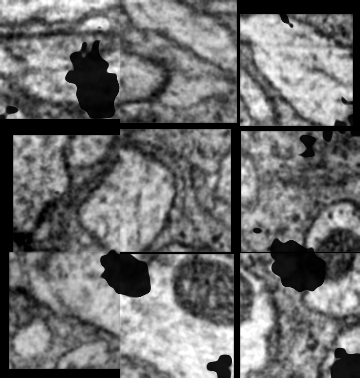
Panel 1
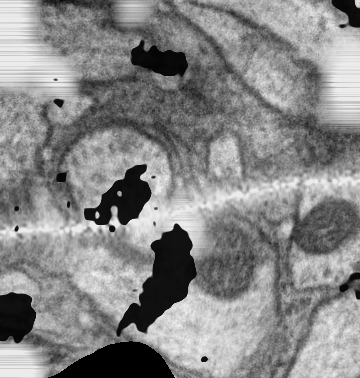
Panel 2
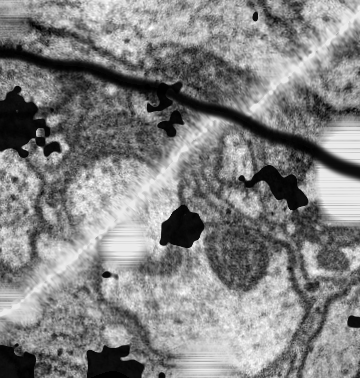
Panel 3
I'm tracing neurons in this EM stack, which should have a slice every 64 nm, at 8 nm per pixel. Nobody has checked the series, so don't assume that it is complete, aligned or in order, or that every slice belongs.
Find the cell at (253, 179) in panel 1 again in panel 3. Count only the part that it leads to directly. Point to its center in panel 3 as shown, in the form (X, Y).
(236, 165)

